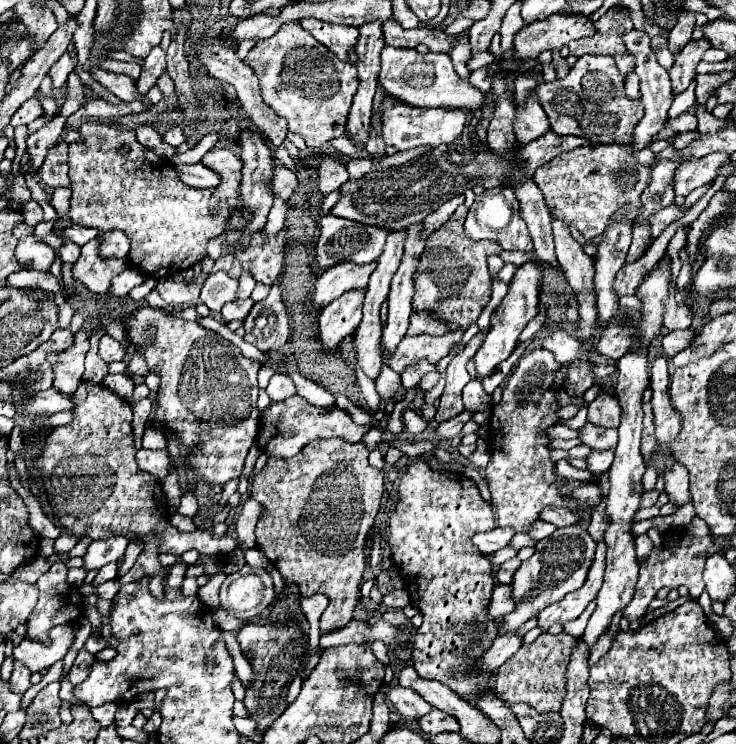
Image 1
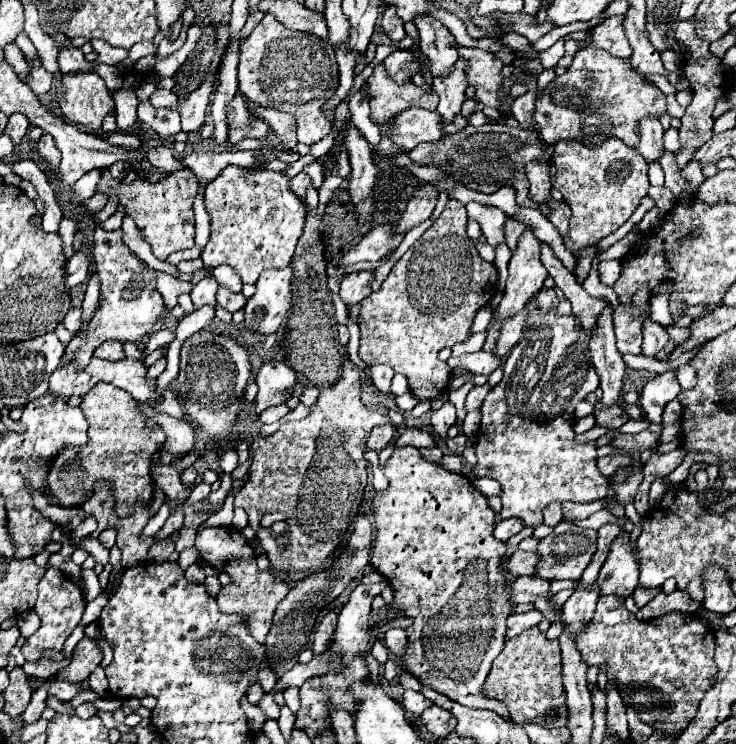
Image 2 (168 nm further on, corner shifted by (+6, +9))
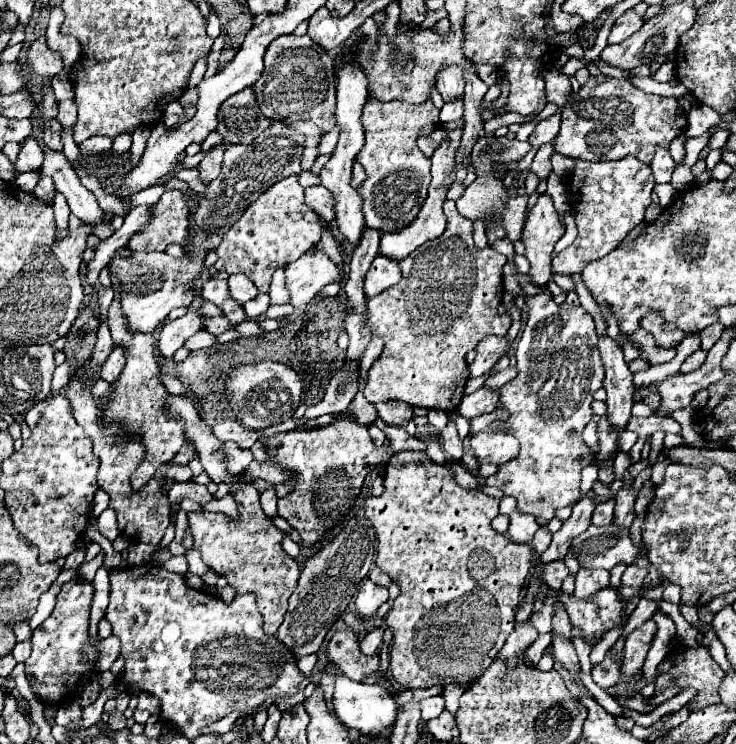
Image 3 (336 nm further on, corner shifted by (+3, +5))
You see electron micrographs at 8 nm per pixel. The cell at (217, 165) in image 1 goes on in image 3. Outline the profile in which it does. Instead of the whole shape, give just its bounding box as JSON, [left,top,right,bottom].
[215,175,321,293]

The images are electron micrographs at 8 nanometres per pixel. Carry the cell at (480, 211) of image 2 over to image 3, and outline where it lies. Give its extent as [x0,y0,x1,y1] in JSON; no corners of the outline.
[487,259,603,525]

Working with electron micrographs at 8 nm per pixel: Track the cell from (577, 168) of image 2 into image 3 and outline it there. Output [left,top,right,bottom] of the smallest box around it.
[553,155,655,275]

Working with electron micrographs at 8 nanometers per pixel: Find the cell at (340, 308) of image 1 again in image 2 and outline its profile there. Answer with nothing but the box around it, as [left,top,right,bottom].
[340,269,374,307]

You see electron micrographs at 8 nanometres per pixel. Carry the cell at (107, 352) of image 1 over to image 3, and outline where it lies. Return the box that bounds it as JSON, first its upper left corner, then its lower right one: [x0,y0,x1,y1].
[101,347,127,383]

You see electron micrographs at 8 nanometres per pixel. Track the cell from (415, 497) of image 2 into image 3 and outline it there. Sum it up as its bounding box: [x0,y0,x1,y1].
[365,451,533,689]

